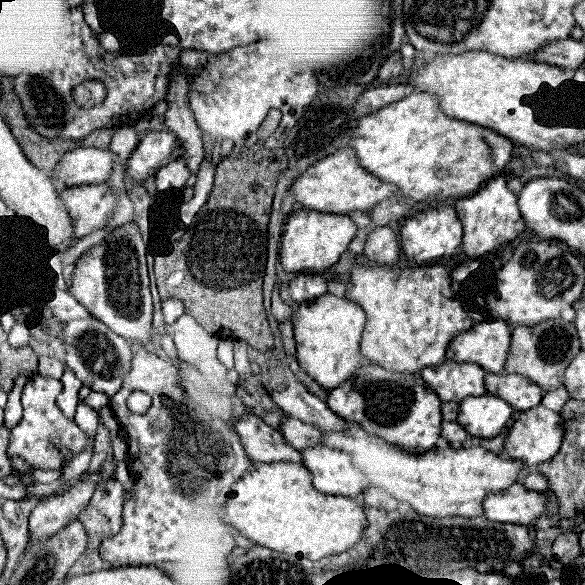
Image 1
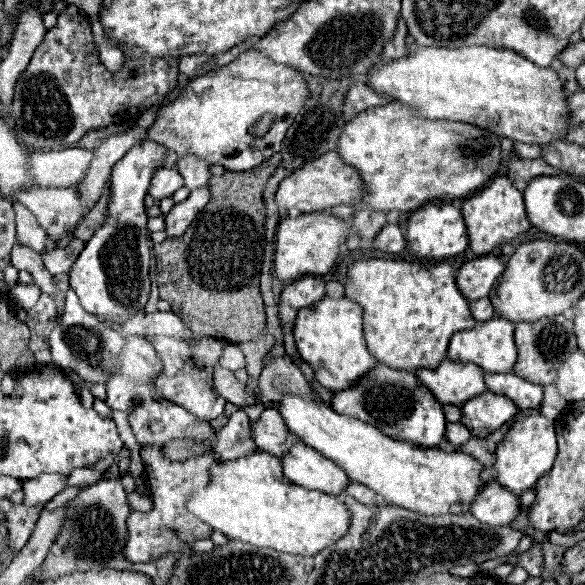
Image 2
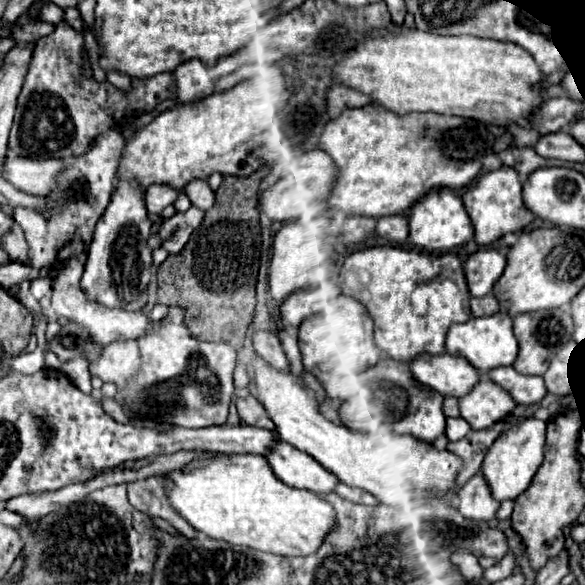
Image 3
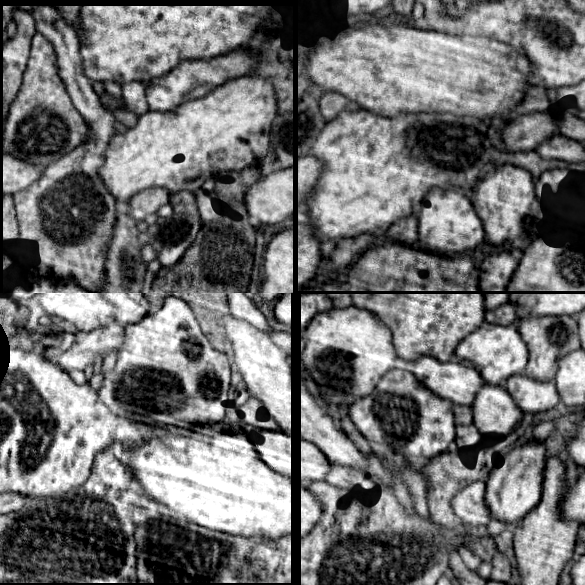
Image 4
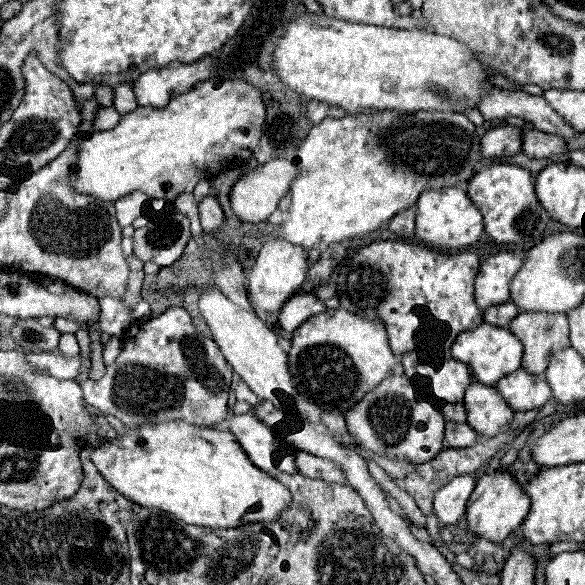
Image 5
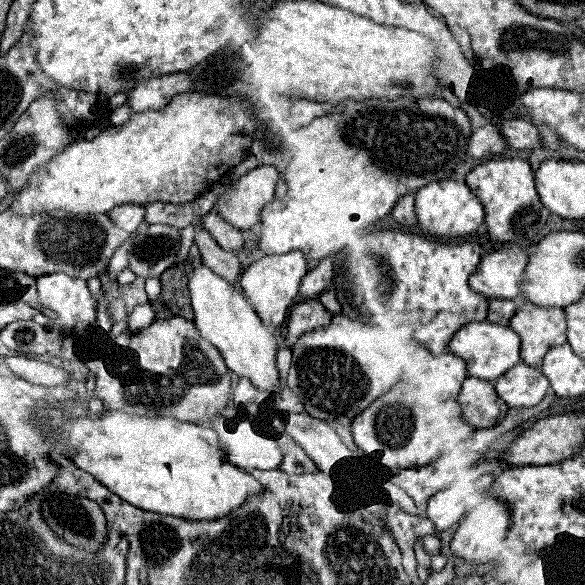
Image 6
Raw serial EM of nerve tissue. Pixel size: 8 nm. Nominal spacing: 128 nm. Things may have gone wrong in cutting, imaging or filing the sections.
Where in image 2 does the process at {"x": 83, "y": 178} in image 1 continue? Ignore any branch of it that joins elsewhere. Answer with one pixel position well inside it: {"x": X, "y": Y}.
{"x": 63, "y": 168}

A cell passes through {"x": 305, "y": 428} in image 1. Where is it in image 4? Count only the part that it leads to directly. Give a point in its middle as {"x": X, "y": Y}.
{"x": 25, "y": 428}

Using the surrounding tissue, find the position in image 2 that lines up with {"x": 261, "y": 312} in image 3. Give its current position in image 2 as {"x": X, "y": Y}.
{"x": 259, "y": 306}

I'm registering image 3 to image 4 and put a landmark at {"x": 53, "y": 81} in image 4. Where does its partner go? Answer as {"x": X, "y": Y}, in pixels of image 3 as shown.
{"x": 52, "y": 81}

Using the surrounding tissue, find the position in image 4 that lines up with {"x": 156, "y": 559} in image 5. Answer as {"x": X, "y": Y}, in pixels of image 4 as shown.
{"x": 154, "y": 557}

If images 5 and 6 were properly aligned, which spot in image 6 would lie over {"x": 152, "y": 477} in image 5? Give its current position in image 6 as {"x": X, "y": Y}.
{"x": 154, "y": 481}

